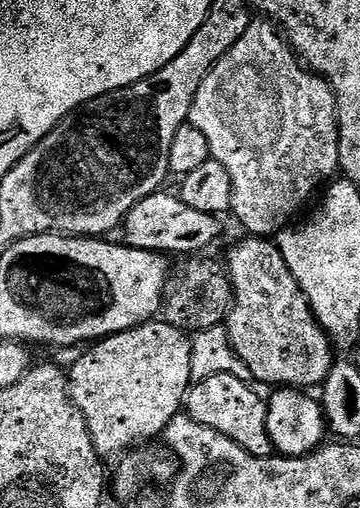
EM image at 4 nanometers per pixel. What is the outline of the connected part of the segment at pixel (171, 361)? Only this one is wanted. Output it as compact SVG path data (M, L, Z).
M163 321L141 323L117 335L109 335L89 346L88 351L67 372L68 392L74 405L86 417L90 437L101 457L119 456L141 441L163 436L168 422L181 414L188 388L192 386L192 340L180 328Z

